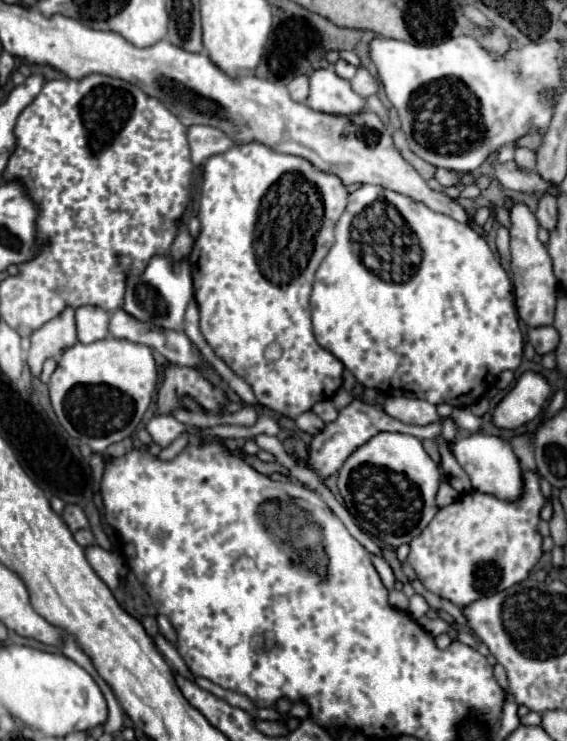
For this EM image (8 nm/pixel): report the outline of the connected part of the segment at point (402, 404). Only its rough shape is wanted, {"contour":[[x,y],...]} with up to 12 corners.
{"contour":[[391,396],[381,408],[409,425],[443,419],[435,405],[417,397]]}

